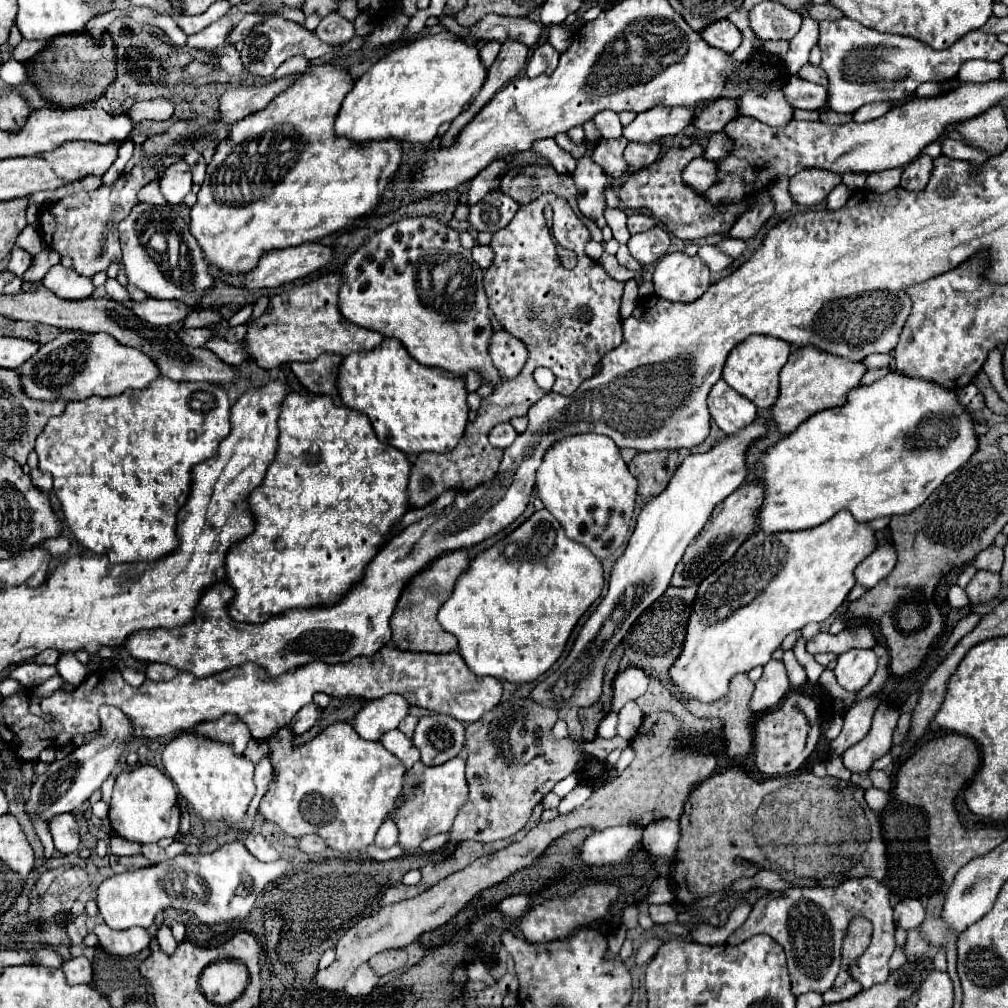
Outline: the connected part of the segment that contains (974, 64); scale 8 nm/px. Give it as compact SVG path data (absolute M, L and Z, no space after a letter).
M984 59L966 61L958 71L960 81L972 81L972 83L986 83L1000 77L1002 77L1002 67L994 61L984 61Z

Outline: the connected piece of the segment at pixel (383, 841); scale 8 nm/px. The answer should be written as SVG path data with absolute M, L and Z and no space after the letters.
M384 821L382 827L376 833L374 845L378 845L380 849L384 849L384 847L392 847L396 841L398 841L398 829L396 829L396 825L392 821Z

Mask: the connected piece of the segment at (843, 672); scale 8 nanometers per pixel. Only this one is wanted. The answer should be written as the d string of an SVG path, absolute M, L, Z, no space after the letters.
M850 649L838 655L834 675L838 685L846 691L860 691L876 671L876 655L872 649Z

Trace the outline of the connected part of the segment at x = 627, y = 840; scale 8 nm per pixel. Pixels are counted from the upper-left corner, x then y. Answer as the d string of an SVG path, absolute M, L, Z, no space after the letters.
M618 825L608 827L604 831L592 833L580 847L578 857L588 867L606 867L606 865L620 865L630 849L642 835L640 825Z

